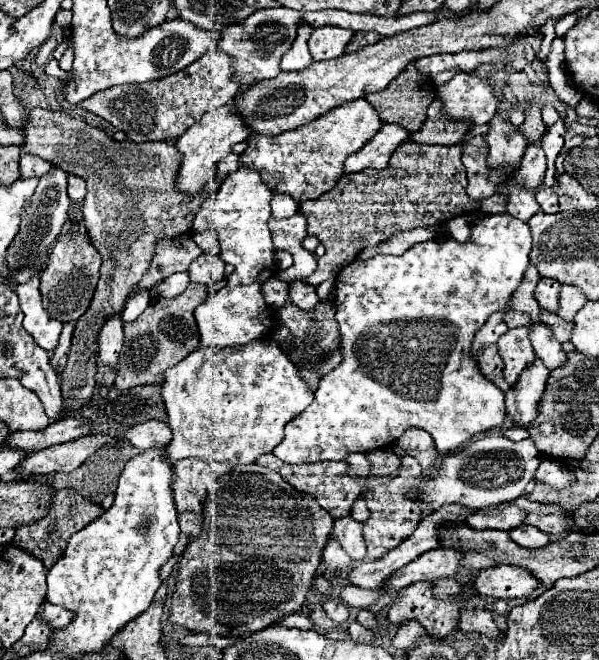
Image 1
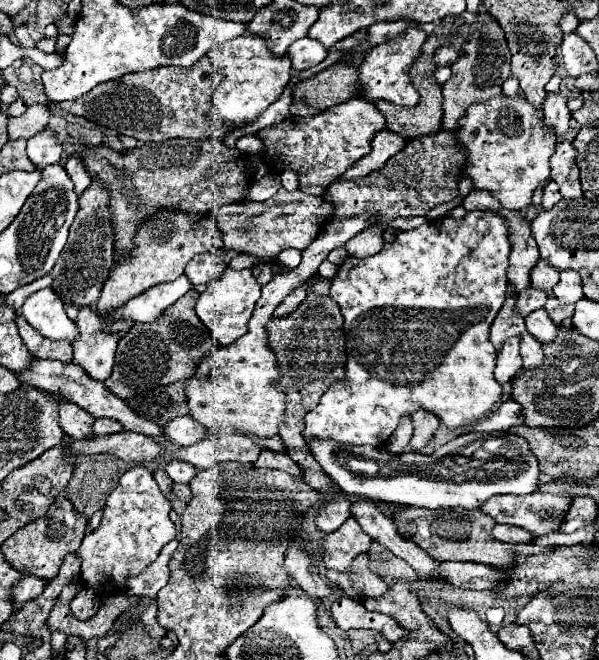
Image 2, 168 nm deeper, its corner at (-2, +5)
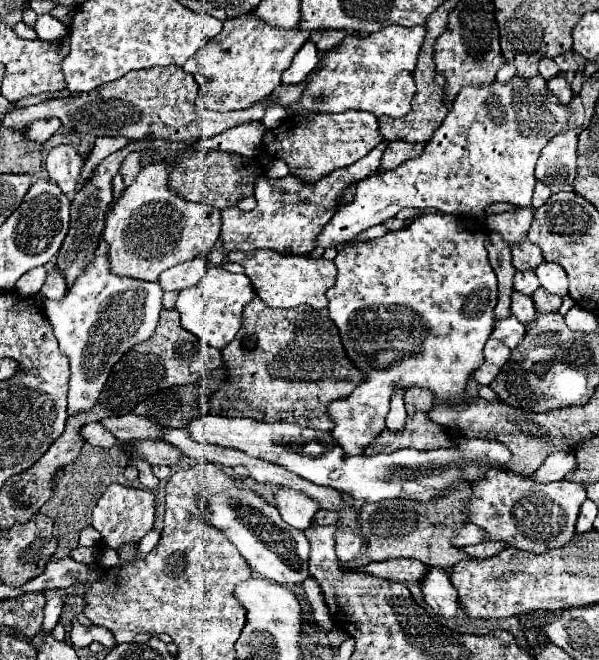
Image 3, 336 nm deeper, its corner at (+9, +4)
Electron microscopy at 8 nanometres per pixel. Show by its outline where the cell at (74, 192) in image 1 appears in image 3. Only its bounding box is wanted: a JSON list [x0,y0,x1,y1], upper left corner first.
[46,144,82,198]

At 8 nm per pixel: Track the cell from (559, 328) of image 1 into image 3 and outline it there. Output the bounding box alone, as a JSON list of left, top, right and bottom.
[532,288,562,312]

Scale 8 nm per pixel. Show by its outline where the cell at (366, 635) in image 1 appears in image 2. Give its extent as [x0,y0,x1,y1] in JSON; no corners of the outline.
[326,553,387,601]

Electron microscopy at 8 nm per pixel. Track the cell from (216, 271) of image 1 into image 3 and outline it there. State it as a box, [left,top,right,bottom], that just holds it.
[158,256,206,290]

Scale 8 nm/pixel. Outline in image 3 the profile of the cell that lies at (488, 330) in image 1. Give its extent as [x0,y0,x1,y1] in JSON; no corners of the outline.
[486,208,532,244]

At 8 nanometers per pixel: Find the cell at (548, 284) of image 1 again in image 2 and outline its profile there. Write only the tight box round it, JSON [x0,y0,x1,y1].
[531,259,559,291]

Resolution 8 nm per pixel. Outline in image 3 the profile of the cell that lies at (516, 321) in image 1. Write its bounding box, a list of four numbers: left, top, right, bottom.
[514,270,540,296]

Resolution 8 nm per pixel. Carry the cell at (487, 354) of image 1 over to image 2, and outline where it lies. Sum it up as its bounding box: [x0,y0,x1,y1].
[491,287,525,349]

